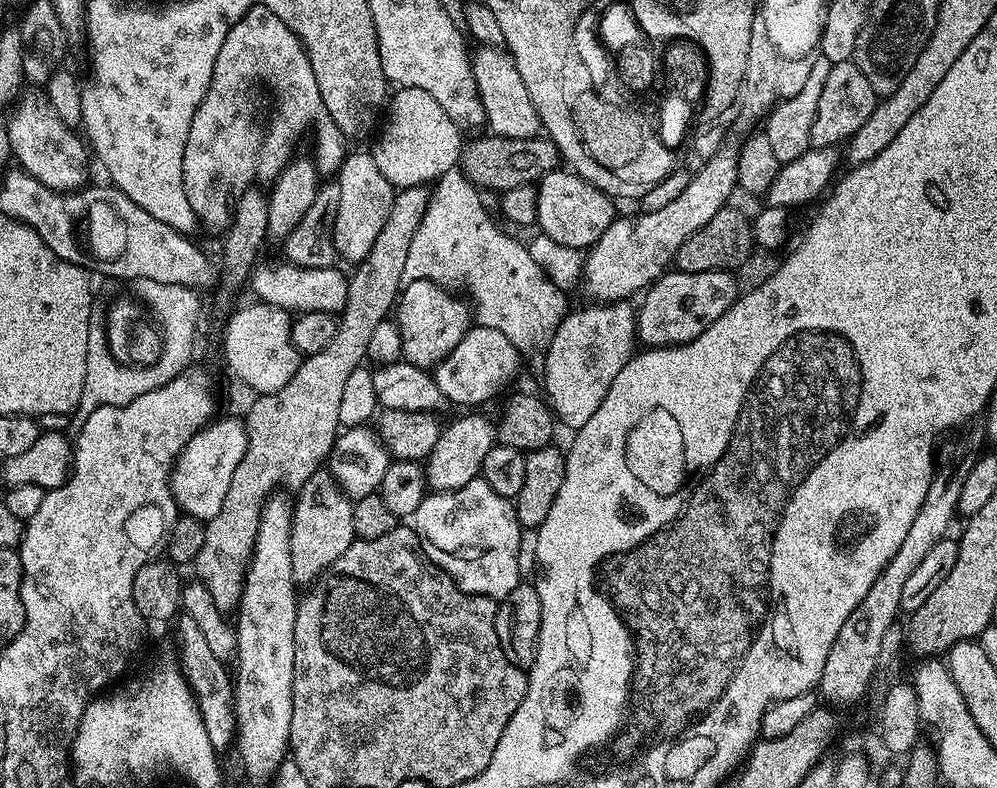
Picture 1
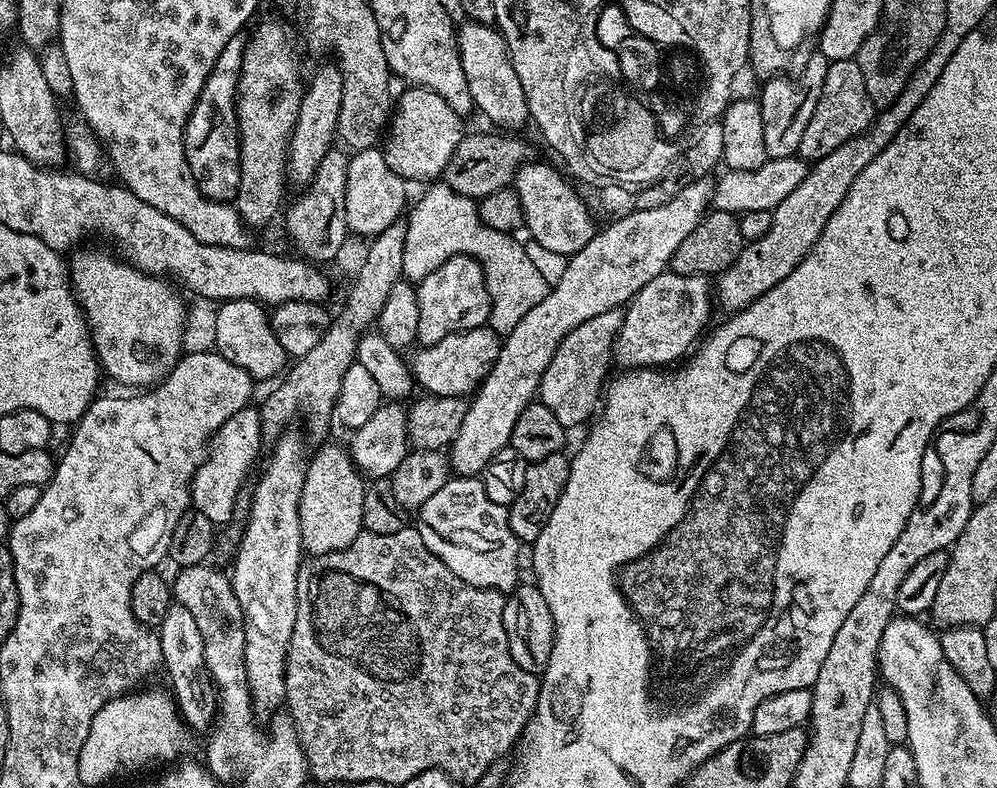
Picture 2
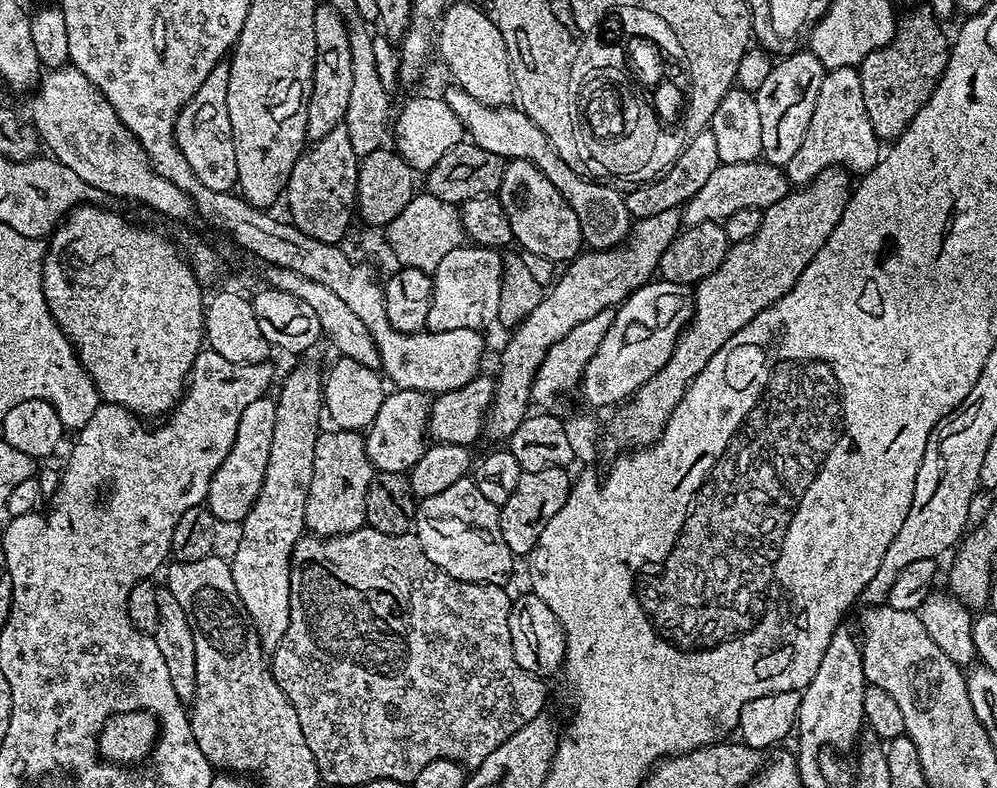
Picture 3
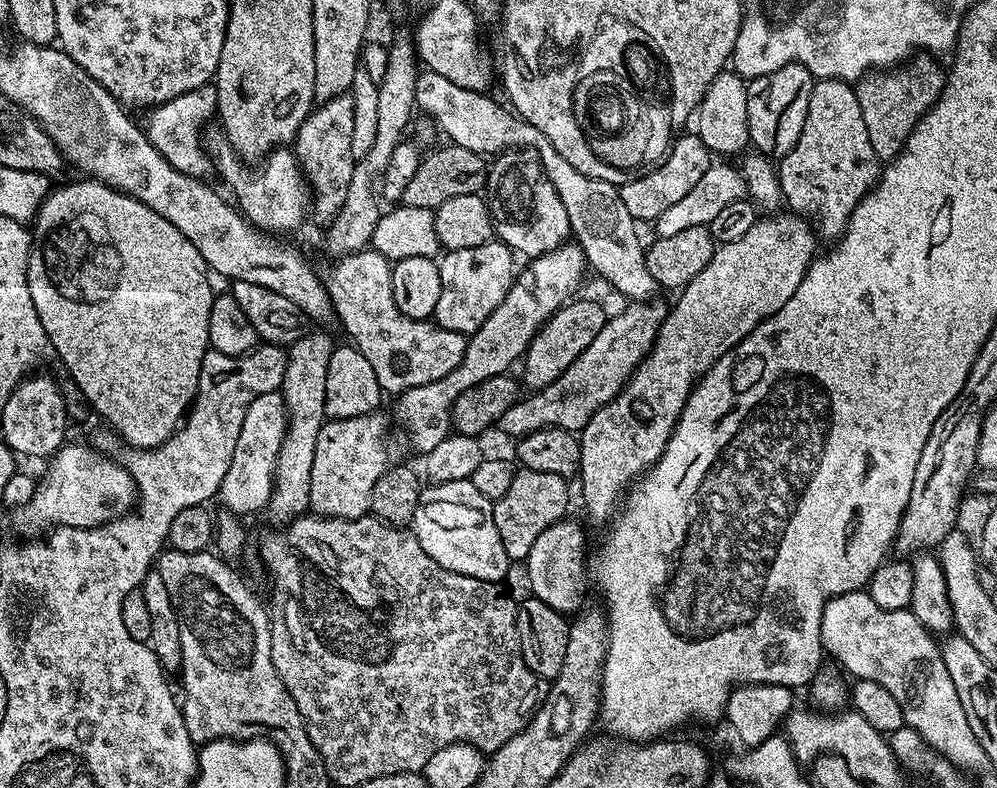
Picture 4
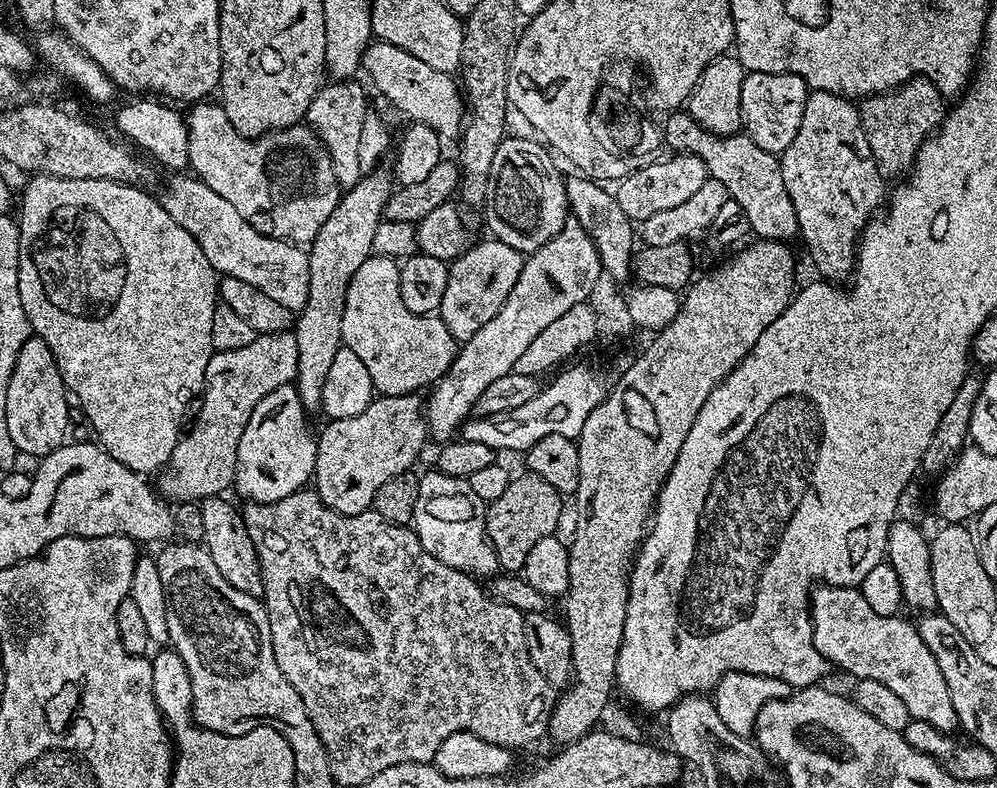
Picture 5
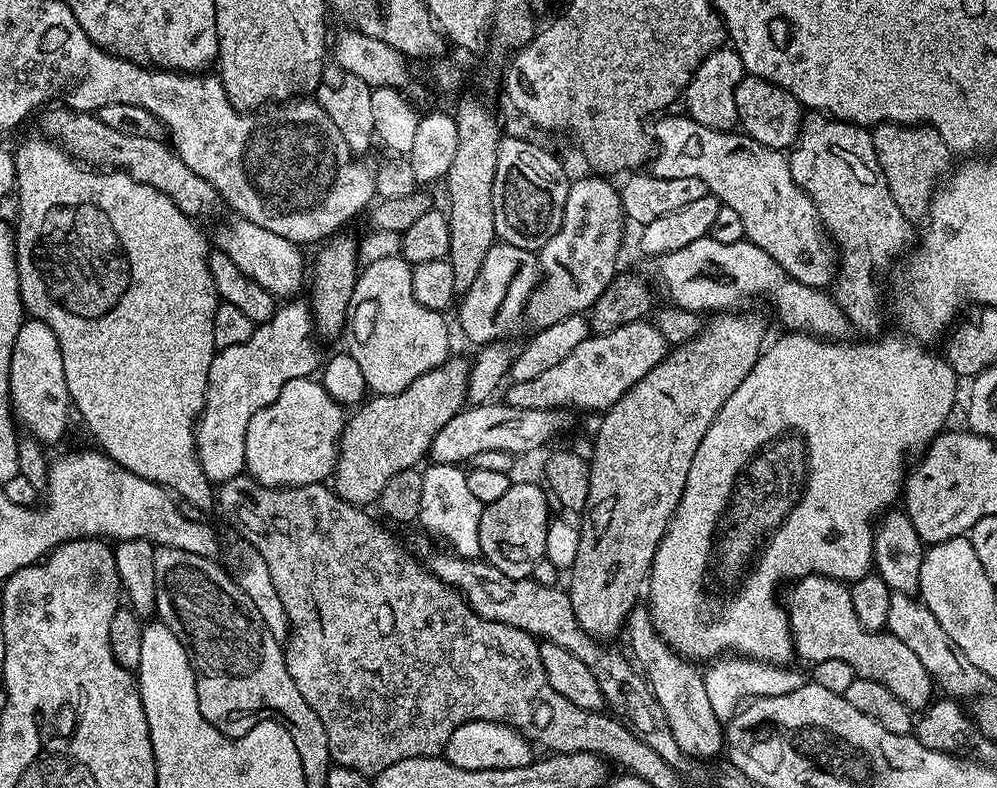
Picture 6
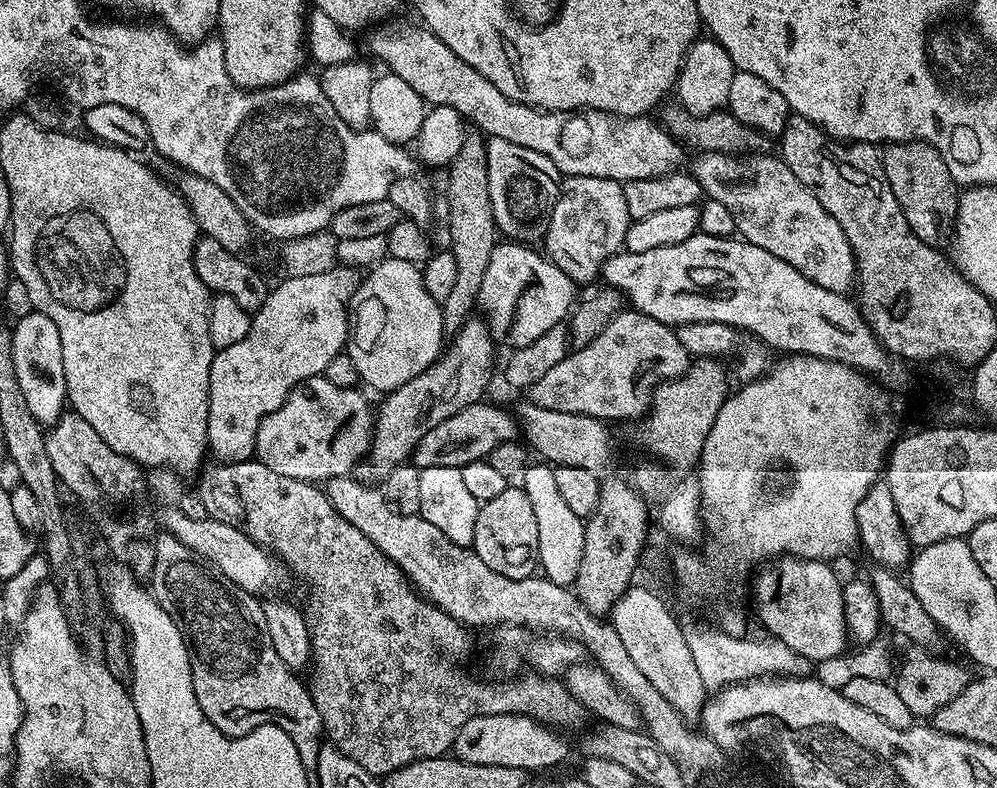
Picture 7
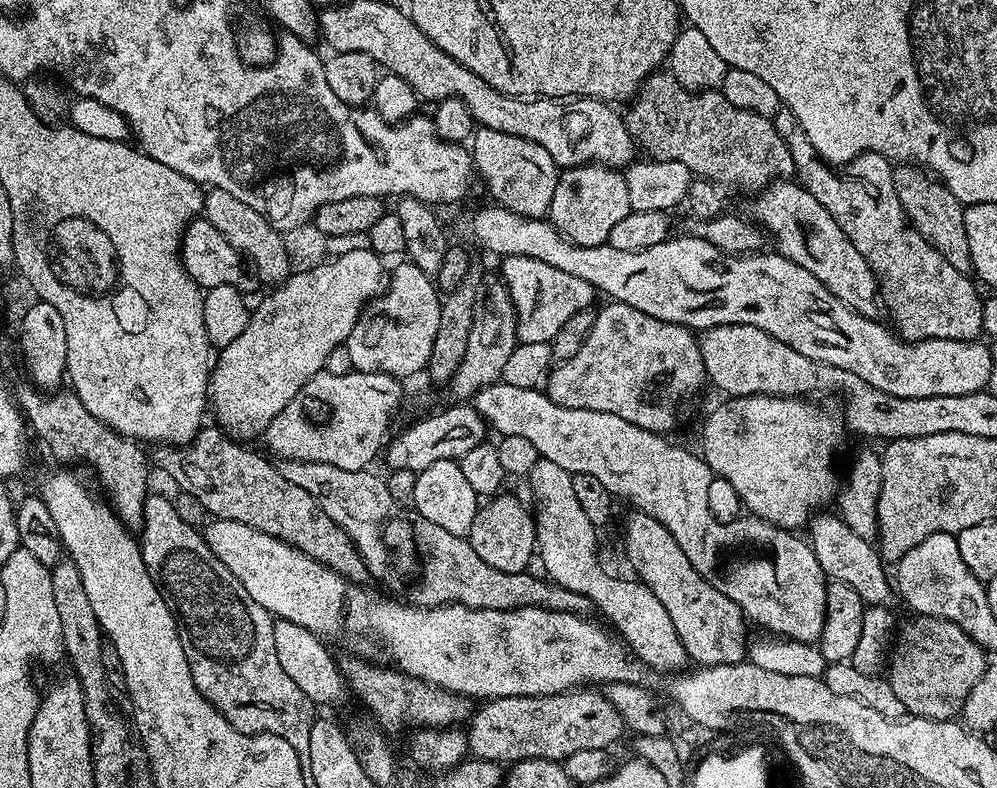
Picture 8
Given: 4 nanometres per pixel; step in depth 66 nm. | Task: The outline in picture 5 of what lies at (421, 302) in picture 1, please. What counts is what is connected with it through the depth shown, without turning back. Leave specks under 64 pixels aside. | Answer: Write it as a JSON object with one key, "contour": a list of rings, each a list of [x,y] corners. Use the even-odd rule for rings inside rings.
{"contour":[[[495,238],[473,243],[457,260],[451,261],[446,282],[446,294],[442,294],[442,306],[438,313],[446,330],[458,342],[474,338],[506,302],[518,274],[522,274],[525,257],[514,246]]]}

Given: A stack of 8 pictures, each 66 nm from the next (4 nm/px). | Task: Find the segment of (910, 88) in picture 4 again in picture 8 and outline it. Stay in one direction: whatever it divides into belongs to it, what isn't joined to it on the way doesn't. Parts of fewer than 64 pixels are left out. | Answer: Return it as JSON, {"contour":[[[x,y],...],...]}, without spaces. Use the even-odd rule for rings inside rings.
{"contour":[[[900,166],[893,171],[894,186],[898,194],[898,202],[902,202],[902,210],[908,215],[908,220],[954,266],[954,270],[965,274],[973,271],[972,255],[970,254],[970,238],[966,238],[964,225],[965,205],[961,204],[954,194],[950,194],[947,186],[940,183],[935,175],[929,174],[920,166]]]}

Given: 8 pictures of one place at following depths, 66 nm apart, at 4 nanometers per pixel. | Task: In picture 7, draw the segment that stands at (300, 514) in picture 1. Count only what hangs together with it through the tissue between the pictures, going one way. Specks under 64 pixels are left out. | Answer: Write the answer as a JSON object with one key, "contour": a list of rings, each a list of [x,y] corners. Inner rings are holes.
{"contour":[[[470,318],[461,326],[443,354],[426,370],[422,370],[422,374],[410,378],[410,382],[398,386],[381,399],[384,401],[380,408],[378,404],[370,449],[370,460],[381,470],[405,463],[418,442],[422,442],[422,438],[431,428],[438,426],[438,422],[446,422],[446,418],[454,418],[458,410],[466,410],[466,406],[485,399],[484,391],[492,380],[492,363],[496,360],[497,345],[492,329],[483,319],[476,319]]]}

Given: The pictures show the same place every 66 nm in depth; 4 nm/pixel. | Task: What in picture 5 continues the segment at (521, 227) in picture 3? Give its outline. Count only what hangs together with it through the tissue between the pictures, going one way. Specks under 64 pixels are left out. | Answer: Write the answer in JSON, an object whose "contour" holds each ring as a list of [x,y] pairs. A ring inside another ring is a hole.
{"contour":[[[509,135],[498,146],[483,209],[484,220],[492,231],[489,233],[506,242],[506,246],[514,246],[514,250],[521,254],[531,254],[546,246],[570,216],[568,195],[564,189],[565,177],[560,176],[556,169],[553,153],[539,139],[536,140]]]}

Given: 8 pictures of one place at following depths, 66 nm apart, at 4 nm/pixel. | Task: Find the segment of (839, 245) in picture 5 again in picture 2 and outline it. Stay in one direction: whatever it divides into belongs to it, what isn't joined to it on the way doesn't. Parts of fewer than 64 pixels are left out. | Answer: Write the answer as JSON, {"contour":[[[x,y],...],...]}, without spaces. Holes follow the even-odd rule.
{"contour":[[[855,59],[831,61],[822,82],[818,106],[814,106],[814,114],[810,117],[806,131],[802,133],[798,153],[800,159],[805,162],[821,160],[826,154],[830,154],[830,150],[838,150],[838,146],[842,146],[844,142],[864,135],[873,119],[874,105],[870,94],[866,94],[866,78]]]}

